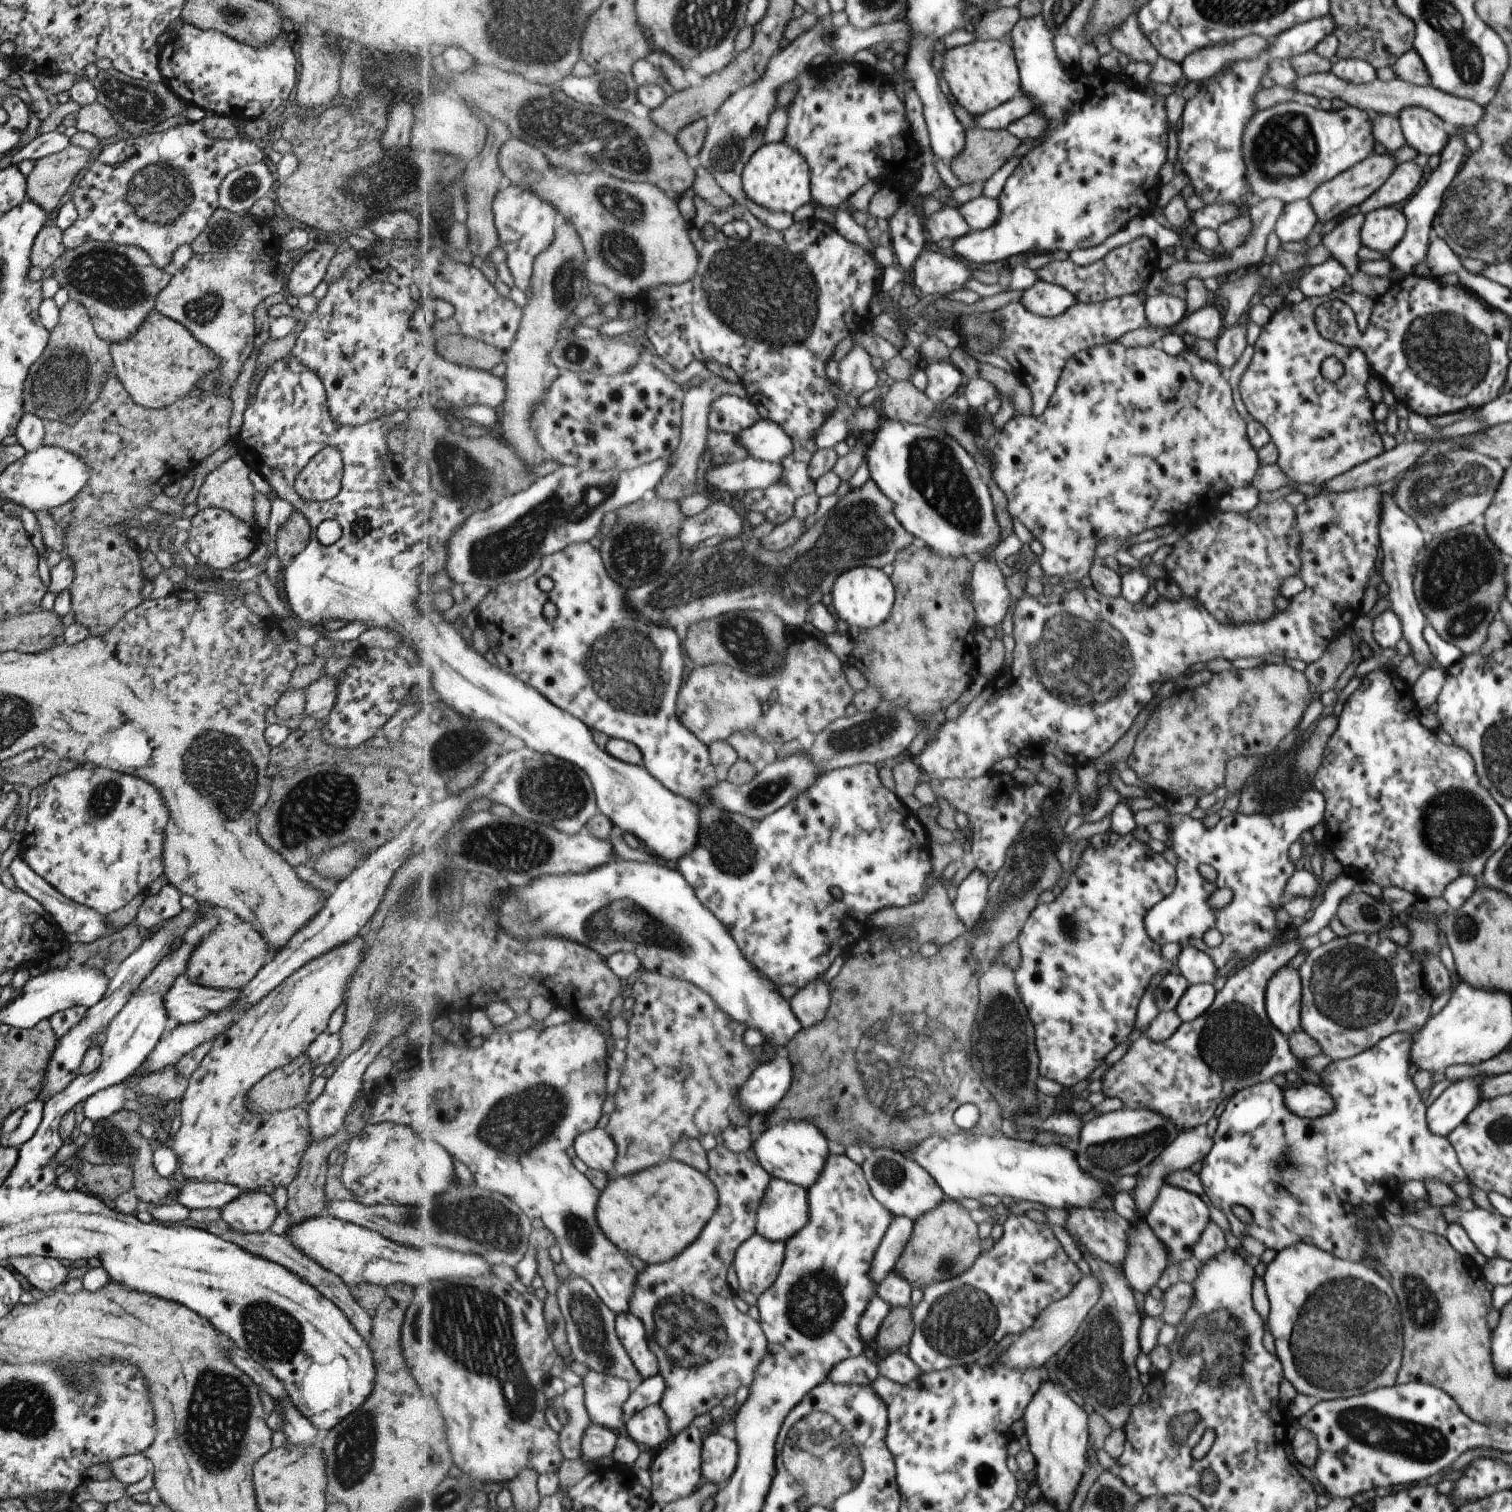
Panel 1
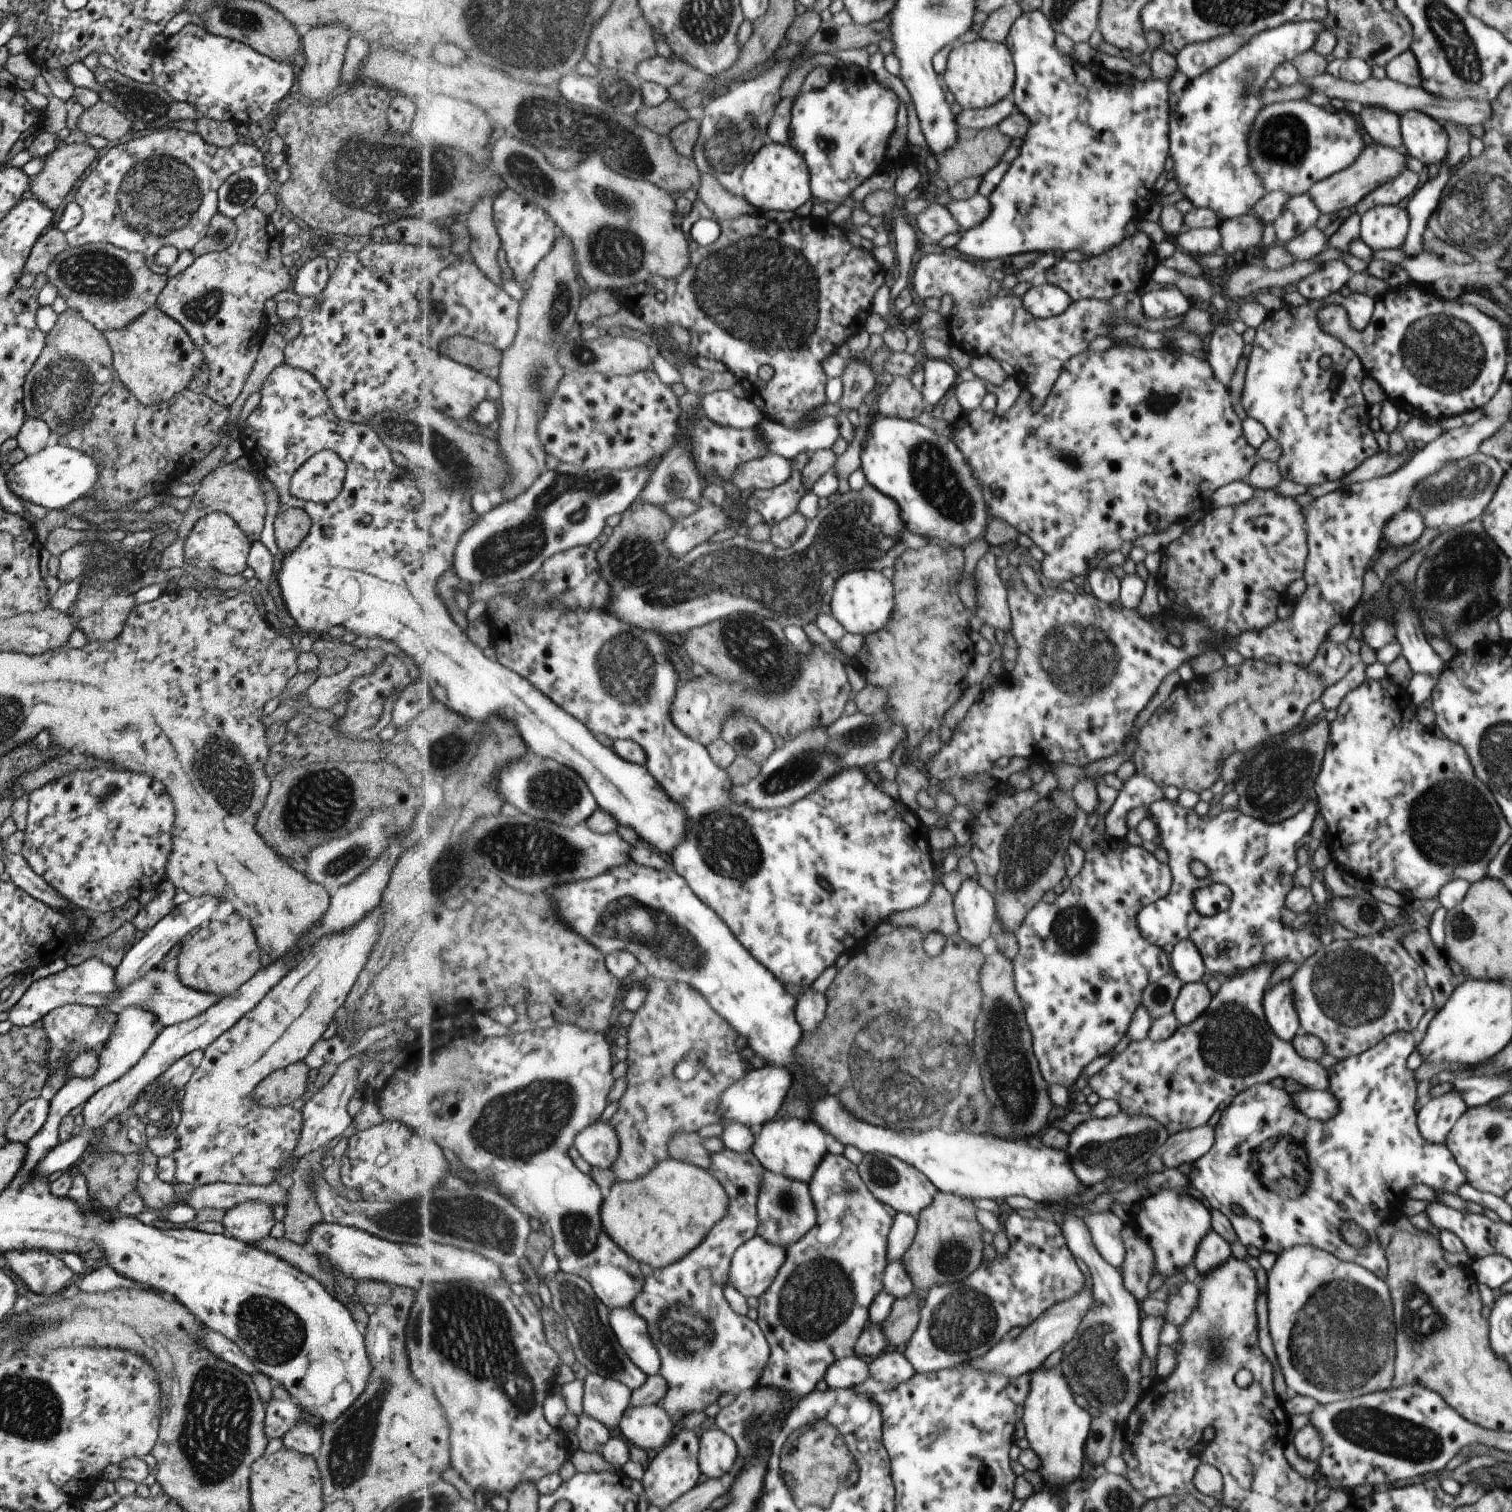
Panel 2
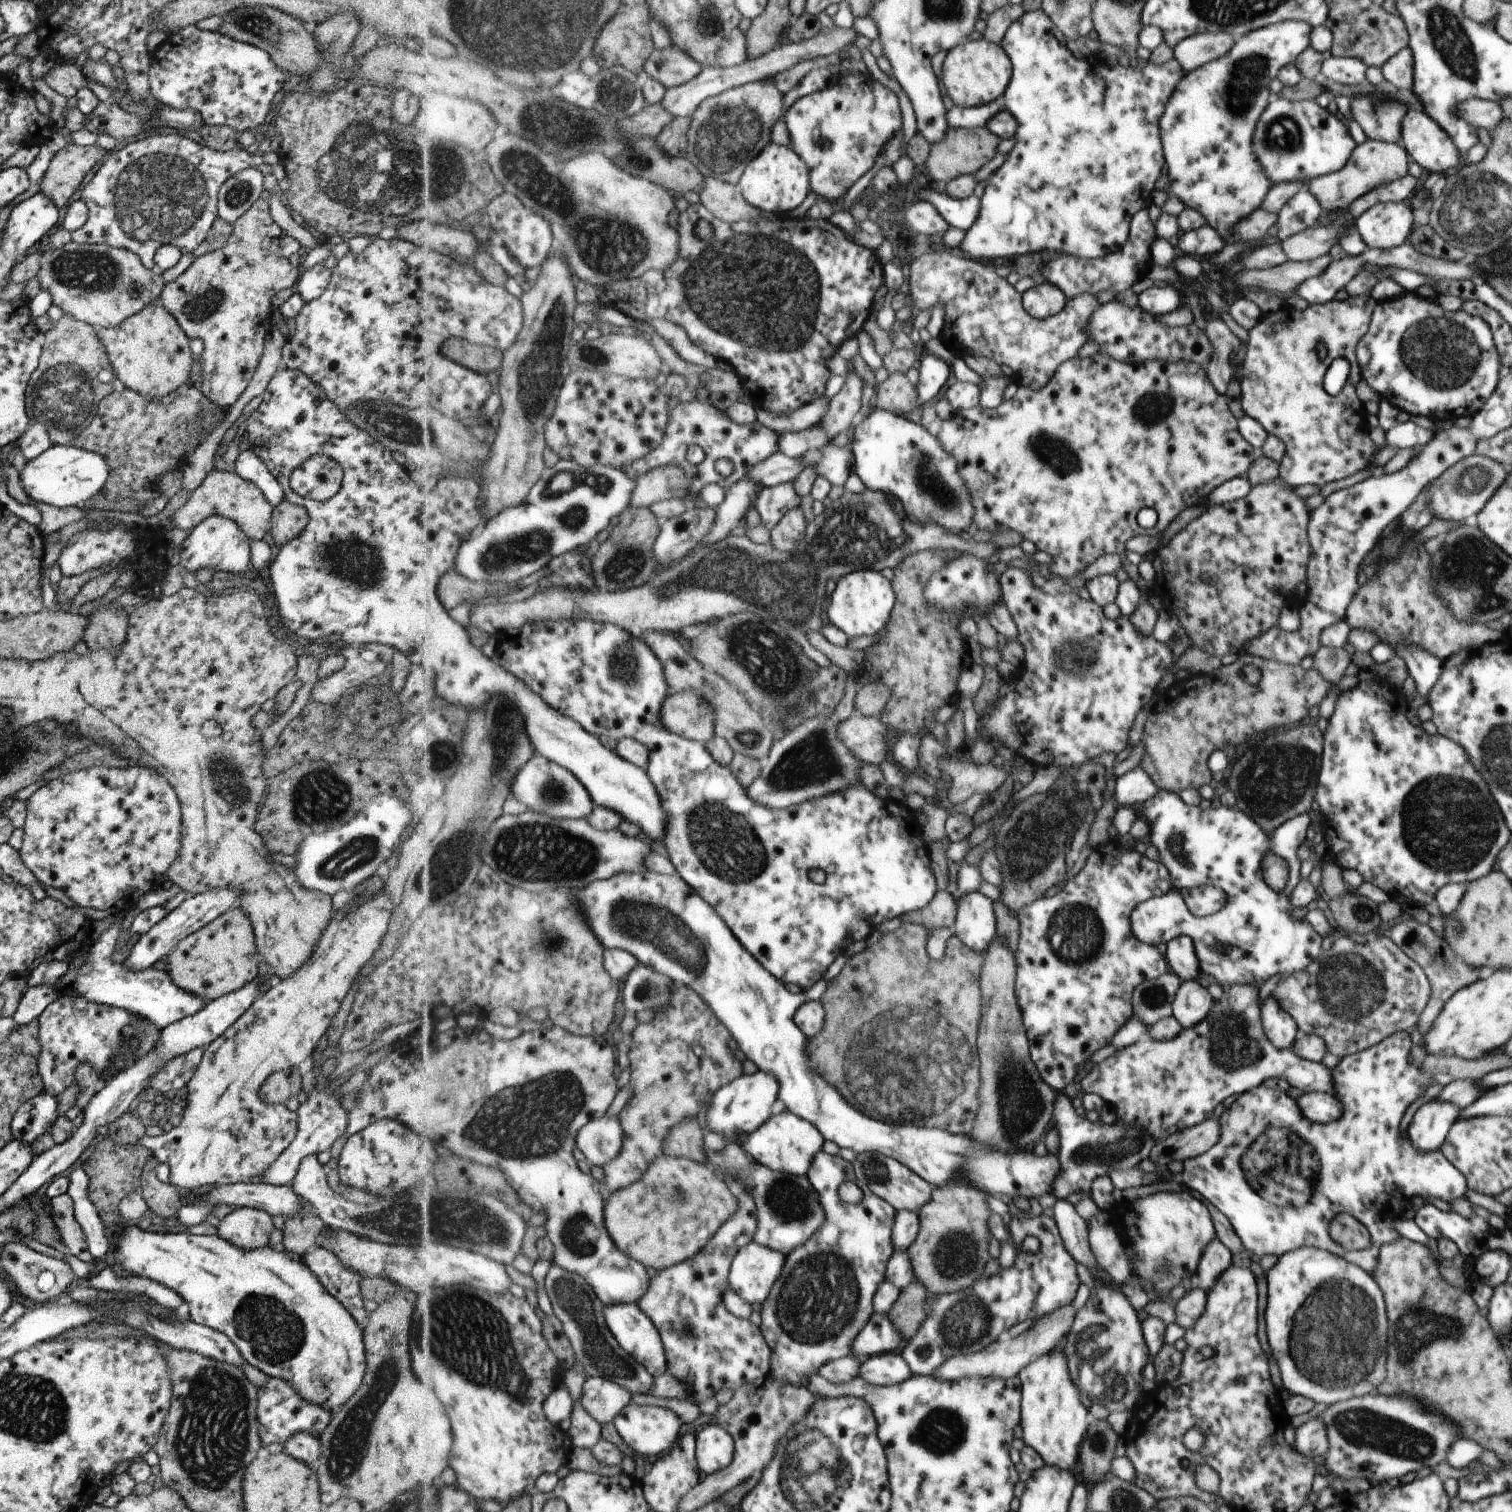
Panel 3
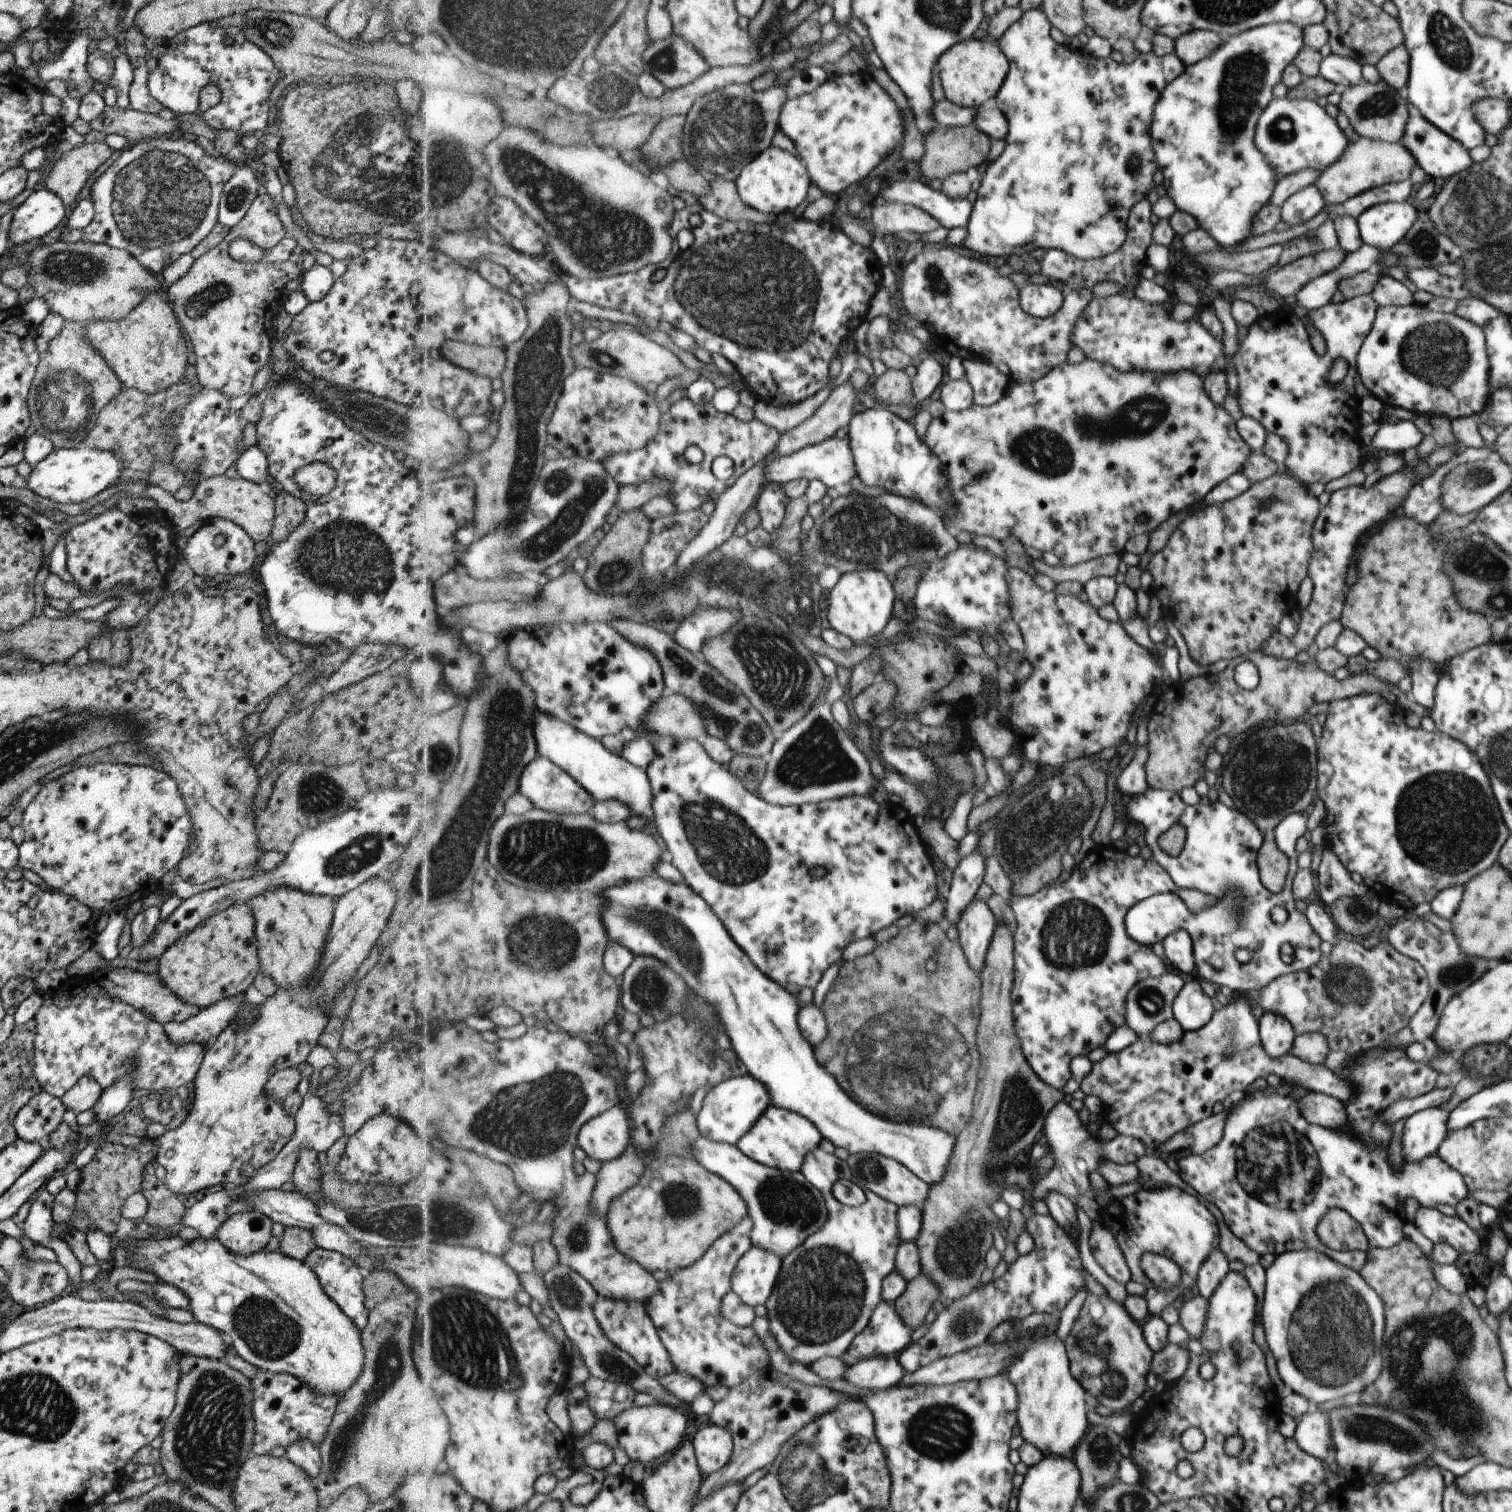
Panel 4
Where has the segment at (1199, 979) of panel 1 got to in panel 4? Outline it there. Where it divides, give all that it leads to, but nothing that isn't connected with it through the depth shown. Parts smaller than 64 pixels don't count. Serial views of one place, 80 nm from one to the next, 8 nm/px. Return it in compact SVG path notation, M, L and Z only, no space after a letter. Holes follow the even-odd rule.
M1176 930L1161 942L1172 969L1190 974L1196 968L1192 940L1186 930Z

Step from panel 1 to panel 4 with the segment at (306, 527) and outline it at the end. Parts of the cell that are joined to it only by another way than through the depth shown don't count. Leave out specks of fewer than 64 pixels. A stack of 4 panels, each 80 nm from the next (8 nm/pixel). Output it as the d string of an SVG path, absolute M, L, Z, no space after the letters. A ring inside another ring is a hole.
M281 488L273 494L276 518L274 518L271 536L272 541L278 543L284 540L292 530L296 530L296 526L302 524L302 520L306 518L307 507L300 498L294 498L292 494L288 494Z

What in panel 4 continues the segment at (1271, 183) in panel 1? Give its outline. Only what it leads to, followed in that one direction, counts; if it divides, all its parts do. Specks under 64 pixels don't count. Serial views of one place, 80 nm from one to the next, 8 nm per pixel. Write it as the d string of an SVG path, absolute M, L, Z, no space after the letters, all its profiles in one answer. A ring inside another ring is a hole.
M1274 98L1264 108L1257 123L1256 142L1279 180L1286 174L1306 168L1318 170L1320 174L1338 162L1346 146L1349 146L1344 132L1338 128L1336 120L1326 114L1324 108L1320 108L1314 100L1298 98Z

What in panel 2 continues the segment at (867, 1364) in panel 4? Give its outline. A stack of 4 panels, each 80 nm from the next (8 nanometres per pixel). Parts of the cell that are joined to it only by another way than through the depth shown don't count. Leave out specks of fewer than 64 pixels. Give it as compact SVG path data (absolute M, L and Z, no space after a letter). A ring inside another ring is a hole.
M889 1349L880 1357L876 1357L870 1364L870 1372L871 1378L892 1386L909 1382L919 1374L914 1364L898 1349Z

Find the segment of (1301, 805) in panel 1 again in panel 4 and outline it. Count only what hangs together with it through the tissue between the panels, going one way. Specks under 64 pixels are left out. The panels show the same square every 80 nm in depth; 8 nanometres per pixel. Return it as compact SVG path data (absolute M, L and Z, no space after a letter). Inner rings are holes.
M1146 788L1142 794L1130 796L1124 800L1126 806L1124 816L1128 821L1135 821L1143 828L1143 835L1140 842L1143 842L1152 851L1152 859L1158 862L1168 872L1172 882L1177 888L1184 890L1196 889L1210 896L1218 893L1221 895L1219 903L1212 908L1206 908L1202 912L1192 912L1184 903L1184 900L1178 894L1168 892L1150 896L1145 900L1138 902L1125 918L1125 927L1128 934L1136 939L1143 946L1153 946L1154 943L1161 942L1164 938L1169 937L1176 930L1186 930L1193 944L1194 960L1198 973L1204 980L1213 983L1217 988L1227 986L1234 994L1236 992L1254 992L1264 988L1268 982L1272 982L1274 978L1283 976L1284 974L1306 971L1319 964L1321 960L1320 945L1322 940L1320 936L1312 929L1310 922L1306 919L1305 914L1298 912L1295 908L1293 896L1293 881L1299 867L1297 866L1296 842L1300 837L1308 836L1307 821L1309 812L1295 813L1286 816L1276 828L1274 828L1274 837L1276 845L1288 857L1290 866L1288 868L1288 876L1286 876L1286 884L1282 892L1272 894L1264 888L1259 878L1259 870L1257 866L1258 852L1263 845L1264 837L1262 830L1258 828L1253 821L1250 821L1242 812L1235 808L1224 806L1219 800L1210 804L1196 804L1195 806L1187 806L1182 798L1176 792ZM1174 824L1180 824L1186 828L1185 845L1183 850L1176 856L1168 856L1162 852L1157 841L1160 834L1164 834L1166 830L1170 830ZM1275 906L1283 906L1288 913L1288 920L1284 924L1275 924L1270 916L1270 910ZM1282 944L1290 944L1294 949L1294 960L1290 964L1286 964L1280 958L1280 946ZM1236 950L1249 950L1252 954L1248 962L1238 962L1235 958Z

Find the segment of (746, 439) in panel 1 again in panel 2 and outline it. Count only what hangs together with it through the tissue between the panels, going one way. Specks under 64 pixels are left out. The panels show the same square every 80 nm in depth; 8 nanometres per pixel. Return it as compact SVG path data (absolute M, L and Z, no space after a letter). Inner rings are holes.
M834 416L822 417L817 423L802 429L786 427L766 417L759 430L764 440L768 440L772 453L789 460L797 458L802 452L808 452L813 457L820 450L832 450L842 438L840 420Z

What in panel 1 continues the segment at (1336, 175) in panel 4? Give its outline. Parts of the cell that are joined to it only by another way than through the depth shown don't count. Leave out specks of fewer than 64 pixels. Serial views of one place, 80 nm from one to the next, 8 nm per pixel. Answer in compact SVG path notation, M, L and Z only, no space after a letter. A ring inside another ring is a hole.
M1374 150L1364 160L1358 162L1358 165L1352 166L1338 177L1332 178L1325 185L1318 186L1316 192L1308 199L1313 206L1313 210L1317 214L1317 221L1324 226L1330 224L1330 220L1336 216L1340 216L1342 212L1350 210L1352 206L1358 206L1366 201L1366 198L1373 197L1375 193L1393 176L1396 164L1390 156L1378 156L1378 151Z

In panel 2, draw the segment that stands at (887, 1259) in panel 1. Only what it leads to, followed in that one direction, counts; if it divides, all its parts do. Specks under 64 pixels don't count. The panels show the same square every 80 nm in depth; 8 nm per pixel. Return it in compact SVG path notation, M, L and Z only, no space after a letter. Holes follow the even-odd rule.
M900 1213L890 1234L890 1263L903 1260L916 1242L920 1230L919 1217Z

